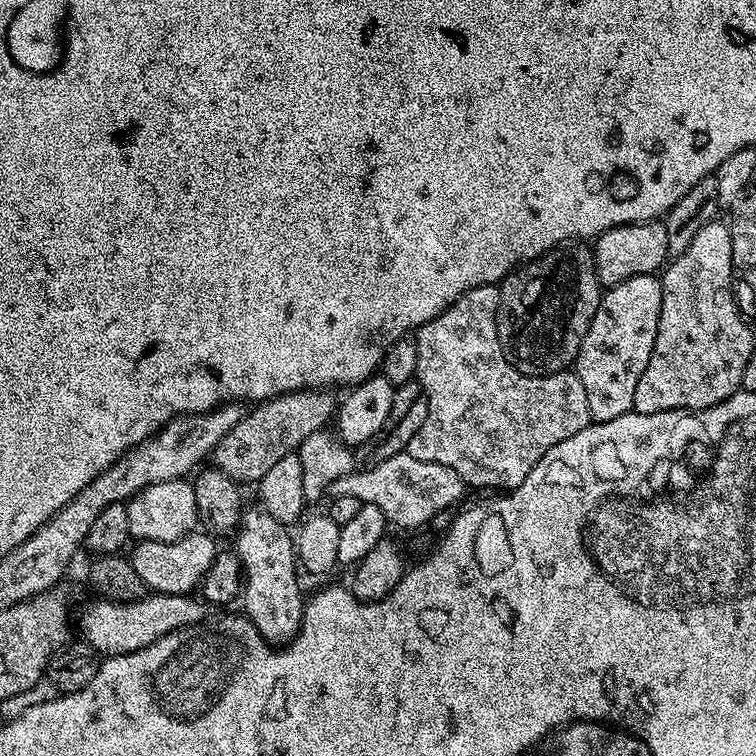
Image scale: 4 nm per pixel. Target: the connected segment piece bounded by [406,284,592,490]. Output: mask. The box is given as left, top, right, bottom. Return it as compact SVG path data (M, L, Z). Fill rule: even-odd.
M483 284L474 290L466 290L466 294L457 298L442 314L438 314L433 320L426 322L414 332L416 349L418 350L416 379L424 387L424 393L428 399L428 409L426 410L426 422L422 422L422 430L418 430L418 434L414 434L414 438L410 438L406 451L422 462L438 462L438 466L446 466L450 470L454 470L462 477L465 485L472 487L473 484L473 489L476 490L484 487L511 490L518 487L522 482L526 482L526 474L530 474L530 470L543 458L546 450L558 446L558 442L566 442L566 438L578 434L578 430L588 427L592 420L590 410L586 406L586 390L582 390L582 382L577 378L575 371L565 370L549 376L527 376L514 370L514 366L510 366L510 362L506 362L506 358L502 354L498 326L496 325L499 305L499 287L495 284Z

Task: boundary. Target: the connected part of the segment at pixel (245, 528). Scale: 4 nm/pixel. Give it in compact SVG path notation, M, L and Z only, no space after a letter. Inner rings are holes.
M248 506L243 509L239 527L234 533L235 540L234 551L240 560L242 569L242 601L244 600L245 608L243 611L258 630L258 634L262 634L262 638L267 640L269 645L283 646L298 634L298 630L302 626L306 603L305 593L300 593L300 580L296 577L298 561L293 533L285 525L279 524L273 516L266 514L263 508Z

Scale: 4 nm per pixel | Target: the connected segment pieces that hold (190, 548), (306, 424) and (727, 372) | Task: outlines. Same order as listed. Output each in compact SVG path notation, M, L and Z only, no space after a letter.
M201 530L194 531L189 536L178 538L174 542L150 542L141 540L131 549L130 559L135 573L142 578L148 590L153 593L182 594L195 593L204 575L210 570L218 551L217 541L208 533Z
M303 388L301 392L287 392L273 400L257 403L253 407L256 409L245 411L238 426L218 442L210 457L211 463L236 484L255 485L281 458L293 455L310 434L325 427L335 417L338 400L332 394L319 388Z
M713 222L702 226L698 230L698 235L682 250L680 256L675 257L663 269L659 277L662 286L662 310L658 314L658 334L654 338L654 350L650 354L650 362L646 362L646 370L642 370L642 378L638 378L638 386L634 389L634 409L642 414L658 414L659 412L701 412L703 408L714 406L726 398L730 398L734 393L741 391L742 370L746 367L746 362L754 354L752 348L752 332L749 321L741 316L736 305L736 296L732 292L732 281L734 279L734 265L732 262L732 233L727 223Z

